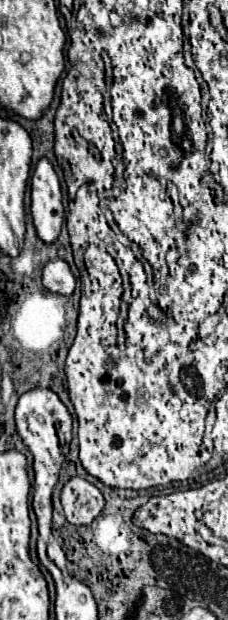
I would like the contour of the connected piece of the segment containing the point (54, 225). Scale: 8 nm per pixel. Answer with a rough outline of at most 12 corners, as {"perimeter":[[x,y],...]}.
{"perimeter":[[46,157],[32,173],[30,211],[44,243],[64,221],[60,179]]}

